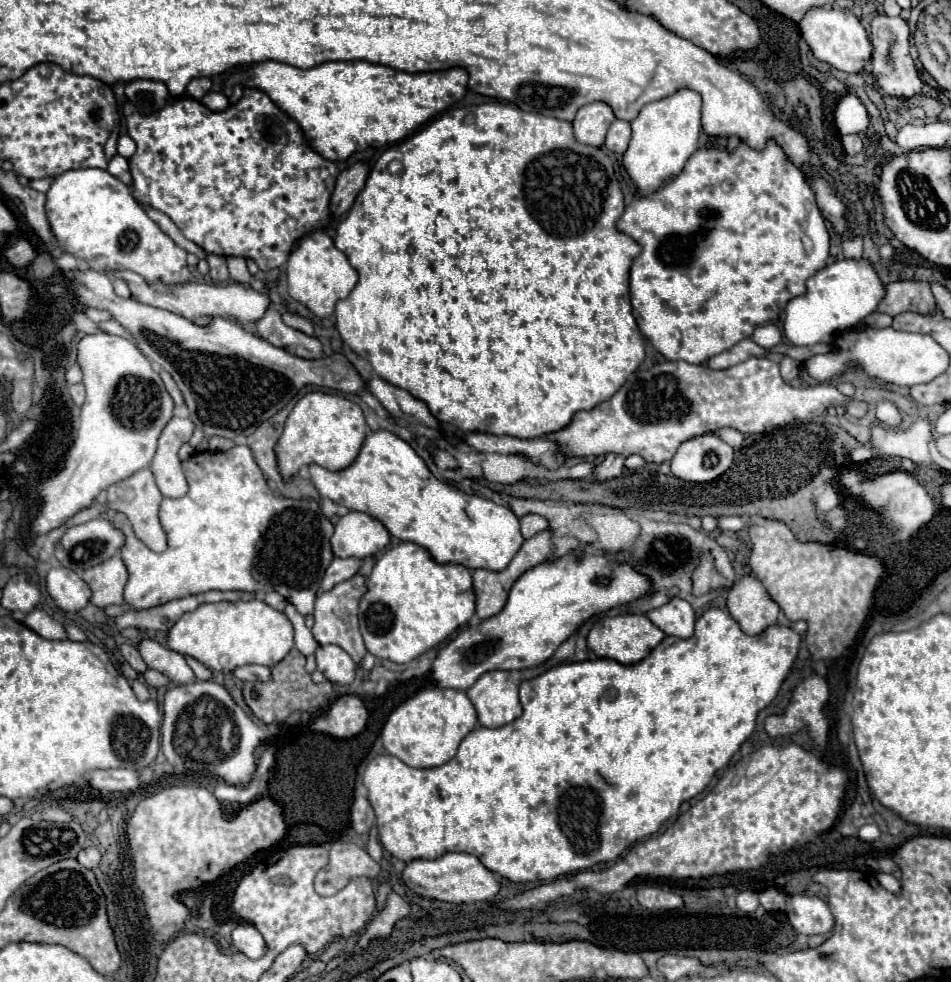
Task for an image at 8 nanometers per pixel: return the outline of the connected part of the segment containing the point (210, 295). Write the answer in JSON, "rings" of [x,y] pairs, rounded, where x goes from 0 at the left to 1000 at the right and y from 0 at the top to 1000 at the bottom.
{"rings":[[[120,275],[116,277],[118,283],[128,283],[139,301],[151,310],[181,316],[183,320],[193,320],[196,324],[202,324],[206,330],[217,330],[223,322],[240,322],[248,324],[252,328],[269,328],[271,324],[278,322],[284,303],[267,297],[263,291],[254,289],[240,289],[240,291],[223,291],[223,289],[208,289],[208,287],[196,287],[196,289],[170,289],[170,287],[160,287],[156,289],[147,279],[137,277],[137,275]]]}

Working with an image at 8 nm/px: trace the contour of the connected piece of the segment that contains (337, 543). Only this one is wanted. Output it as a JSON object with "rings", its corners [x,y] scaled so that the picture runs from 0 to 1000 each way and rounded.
{"rings":[[[366,521],[353,534],[349,546],[349,560],[355,568],[385,568],[389,564],[400,564],[410,554],[410,544],[406,536],[381,521]]]}

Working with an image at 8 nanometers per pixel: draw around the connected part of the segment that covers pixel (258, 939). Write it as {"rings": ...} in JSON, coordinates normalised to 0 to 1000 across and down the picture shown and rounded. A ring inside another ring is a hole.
{"rings":[[[254,939],[254,941],[250,941],[250,943],[244,947],[244,959],[246,959],[246,963],[248,963],[254,971],[259,971],[259,974],[265,976],[265,978],[275,976],[275,974],[282,969],[275,951],[273,951],[265,941],[261,941],[261,939]]]}

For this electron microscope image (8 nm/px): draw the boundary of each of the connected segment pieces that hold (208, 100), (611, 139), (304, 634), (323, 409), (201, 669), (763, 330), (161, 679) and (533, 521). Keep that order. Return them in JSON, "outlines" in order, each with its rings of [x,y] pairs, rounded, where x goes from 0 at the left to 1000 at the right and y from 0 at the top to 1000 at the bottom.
{"outlines":[[[[219,94],[215,100],[212,100],[212,106],[215,108],[219,108],[221,112],[236,112],[236,110],[240,110],[240,100],[233,96],[233,94]]],[[[646,122],[637,136],[637,151],[646,157],[656,157],[662,145],[662,124]]],[[[301,615],[299,625],[301,625],[301,627],[305,629],[305,633],[309,635],[309,654],[311,654],[311,660],[313,660],[318,666],[330,666],[332,660],[334,660],[334,654],[330,652],[328,644],[322,640],[320,627],[318,627],[307,615]]],[[[324,399],[313,407],[309,418],[305,420],[299,440],[292,448],[290,462],[297,485],[305,487],[318,475],[334,473],[345,479],[360,479],[372,470],[376,458],[385,446],[387,432],[379,413],[366,405],[343,401],[343,399]]],[[[193,666],[193,670],[196,670],[196,674],[198,674],[198,678],[202,680],[202,684],[204,684],[204,688],[208,690],[208,692],[221,692],[221,682],[215,678],[215,676],[210,676],[206,670],[202,670],[202,668],[196,668]]],[[[803,330],[803,332],[799,332],[799,334],[793,336],[791,346],[793,346],[797,352],[812,354],[812,352],[816,352],[816,350],[822,346],[822,340],[820,340],[820,336],[816,334],[816,330]]],[[[156,680],[156,682],[154,682],[149,688],[151,688],[154,697],[158,697],[158,699],[162,699],[162,701],[177,699],[177,690],[175,690],[170,684],[166,684],[166,682],[160,682],[160,680]]],[[[553,523],[547,527],[547,536],[549,536],[549,546],[559,548],[562,544],[566,544],[574,538],[574,527],[568,523]]]]}

